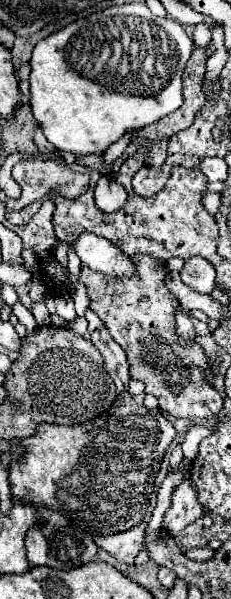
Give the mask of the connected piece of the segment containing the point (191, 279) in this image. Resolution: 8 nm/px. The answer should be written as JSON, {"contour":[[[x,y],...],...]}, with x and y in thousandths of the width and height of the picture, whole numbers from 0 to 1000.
{"contour":[[[818,431],[784,447],[784,467],[844,487],[905,491],[931,484],[931,447],[887,431]]]}

